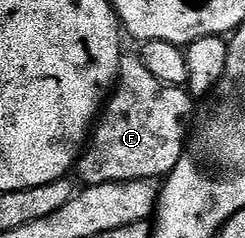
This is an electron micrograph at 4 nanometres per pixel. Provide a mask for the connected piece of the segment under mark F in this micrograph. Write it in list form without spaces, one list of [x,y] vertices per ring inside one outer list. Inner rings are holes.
[[[125,52],[120,59],[120,76],[117,77],[116,84],[107,98],[106,104],[103,106],[94,128],[91,130],[90,147],[85,148],[81,152],[74,166],[75,176],[80,176],[84,180],[83,184],[85,186],[101,185],[107,181],[110,183],[122,183],[123,181],[152,181],[167,178],[168,174],[174,171],[176,164],[180,162],[180,156],[184,154],[185,148],[189,144],[190,128],[188,129],[188,124],[192,121],[192,104],[194,104],[194,98],[188,92],[187,88],[178,85],[167,85],[166,83],[162,83],[162,79],[154,79],[154,75],[150,75],[149,69],[146,68],[146,63],[142,63],[142,59],[135,52]]]

